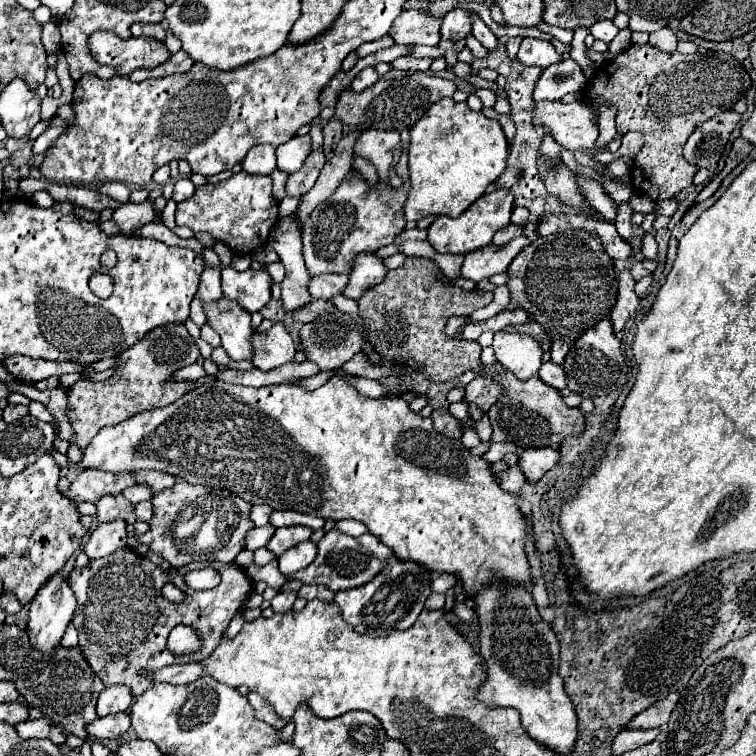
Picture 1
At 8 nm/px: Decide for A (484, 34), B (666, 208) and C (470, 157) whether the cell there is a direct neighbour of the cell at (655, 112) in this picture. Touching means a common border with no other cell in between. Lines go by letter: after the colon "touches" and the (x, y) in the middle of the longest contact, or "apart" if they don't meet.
A: apart
B: touches (665, 199)
C: apart

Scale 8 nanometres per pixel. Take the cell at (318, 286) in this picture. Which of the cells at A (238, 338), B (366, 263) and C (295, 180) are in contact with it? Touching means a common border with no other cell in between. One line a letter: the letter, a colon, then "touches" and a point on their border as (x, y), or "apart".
A: apart
B: touches (346, 284)
C: apart

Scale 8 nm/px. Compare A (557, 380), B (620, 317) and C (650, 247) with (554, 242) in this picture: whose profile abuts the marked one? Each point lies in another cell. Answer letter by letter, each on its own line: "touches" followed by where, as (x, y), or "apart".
A: touches (555, 363)
B: touches (616, 295)
C: apart

